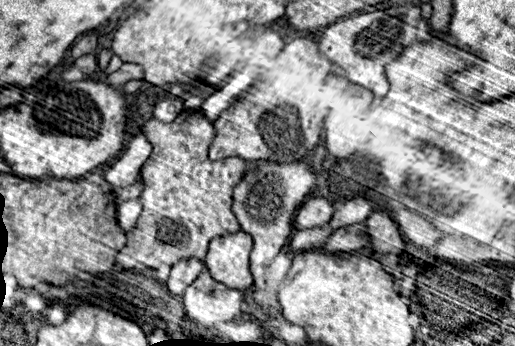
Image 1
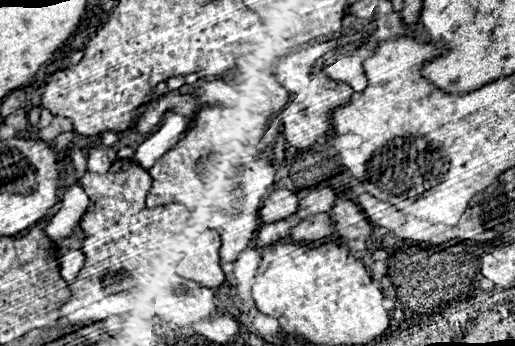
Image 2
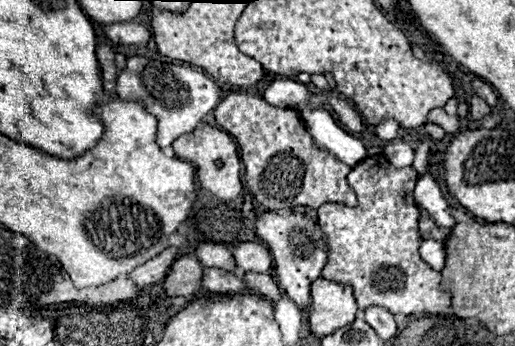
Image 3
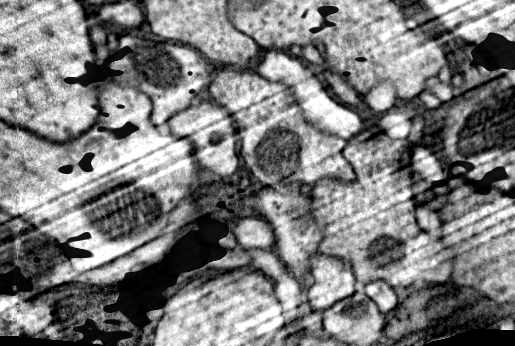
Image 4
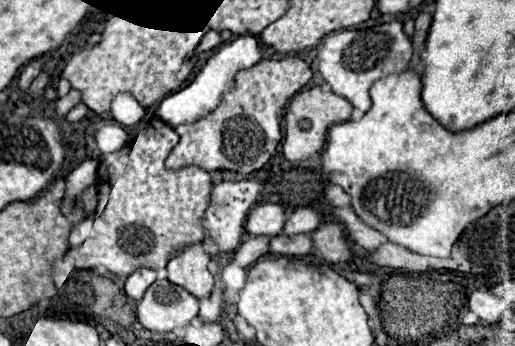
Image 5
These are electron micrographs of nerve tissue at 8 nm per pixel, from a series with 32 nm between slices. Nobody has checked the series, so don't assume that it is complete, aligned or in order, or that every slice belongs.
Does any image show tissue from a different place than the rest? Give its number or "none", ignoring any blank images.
none

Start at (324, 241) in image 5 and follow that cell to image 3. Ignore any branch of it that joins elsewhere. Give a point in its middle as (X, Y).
(185, 277)

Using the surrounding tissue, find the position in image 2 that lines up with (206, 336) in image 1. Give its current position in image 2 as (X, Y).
(180, 335)

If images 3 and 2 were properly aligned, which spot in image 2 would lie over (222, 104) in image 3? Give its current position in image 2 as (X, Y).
(278, 83)

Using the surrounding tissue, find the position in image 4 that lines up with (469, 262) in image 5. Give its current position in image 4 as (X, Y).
(52, 276)

